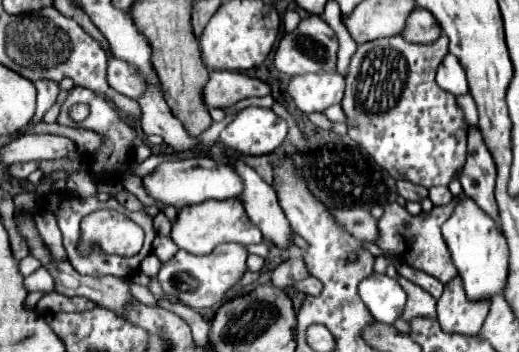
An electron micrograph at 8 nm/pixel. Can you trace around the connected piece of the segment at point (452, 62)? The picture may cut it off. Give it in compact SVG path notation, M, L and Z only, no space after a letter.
M448 54L444 58L444 62L440 64L438 72L436 72L436 82L442 90L454 94L454 96L462 96L468 94L468 82L466 82L466 72L460 66L460 62L456 62L456 58L452 54Z

